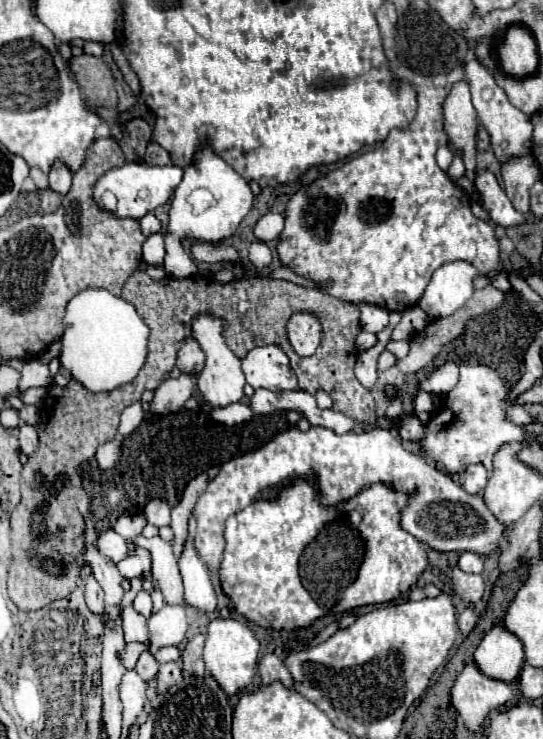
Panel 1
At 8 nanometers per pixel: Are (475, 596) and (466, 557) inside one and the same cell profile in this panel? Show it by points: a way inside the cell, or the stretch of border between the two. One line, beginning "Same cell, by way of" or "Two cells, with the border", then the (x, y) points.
Two cells, with the border (458, 567), (461, 570), (463, 570), (463, 572), (485, 574)

